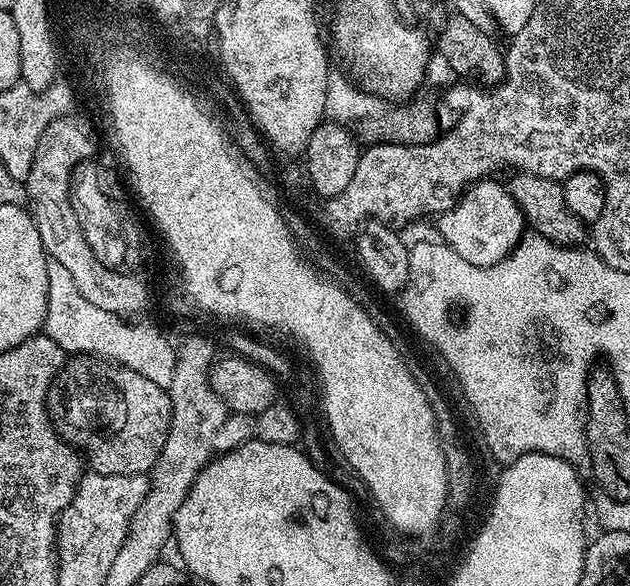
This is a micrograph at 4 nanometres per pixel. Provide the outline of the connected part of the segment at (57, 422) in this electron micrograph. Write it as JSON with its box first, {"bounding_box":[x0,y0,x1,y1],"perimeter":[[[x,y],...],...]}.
{"bounding_box":[48,355,172,475],"perimeter":[[[82,355],[69,358],[64,366],[60,368],[60,372],[56,374],[56,379],[52,382],[52,386],[48,388],[48,417],[53,429],[64,440],[71,443],[77,452],[82,453],[87,466],[97,475],[142,475],[151,472],[153,465],[158,461],[158,453],[162,453],[162,445],[166,445],[171,416],[172,406],[165,388],[154,385],[154,381],[149,381],[147,377],[142,377],[142,373],[134,373],[134,369],[122,367],[118,363],[105,361],[100,357]]]}

